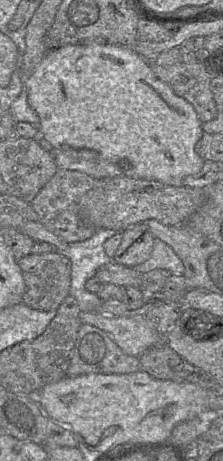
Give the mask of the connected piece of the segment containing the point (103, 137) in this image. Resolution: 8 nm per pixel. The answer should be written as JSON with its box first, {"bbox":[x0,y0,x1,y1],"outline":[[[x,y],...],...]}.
{"bbox":[25,42,205,186],"outline":[[[90,42],[90,43],[81,43],[81,44],[68,44],[68,45],[59,47],[57,49],[49,49],[47,53],[45,54],[44,58],[42,59],[42,61],[34,70],[34,72],[26,80],[25,90],[27,91],[27,98],[28,98],[28,102],[30,106],[40,118],[40,128],[39,128],[40,136],[39,136],[38,141],[42,143],[44,146],[51,146],[54,149],[54,151],[62,151],[66,155],[70,157],[74,157],[76,159],[80,159],[80,160],[99,159],[99,156],[100,156],[101,159],[103,159],[104,161],[109,161],[111,163],[116,163],[116,164],[124,164],[125,176],[130,176],[132,178],[139,178],[139,179],[155,180],[163,184],[172,185],[172,186],[185,186],[185,185],[182,185],[183,179],[187,176],[197,174],[198,172],[200,172],[200,170],[202,169],[204,165],[205,160],[195,150],[196,143],[199,141],[199,139],[202,137],[204,133],[202,130],[203,123],[199,119],[193,105],[190,102],[188,102],[186,99],[184,99],[183,97],[178,96],[168,84],[161,81],[151,69],[149,61],[143,56],[141,56],[139,53],[137,53],[132,48],[132,46],[121,46],[121,45],[110,44],[107,42]]]}

